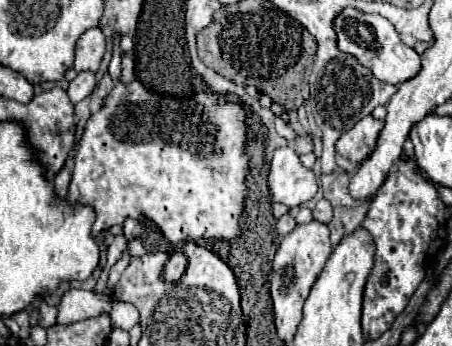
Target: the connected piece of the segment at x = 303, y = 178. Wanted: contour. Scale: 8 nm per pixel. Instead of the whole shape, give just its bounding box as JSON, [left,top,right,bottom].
[268,147,318,207]

